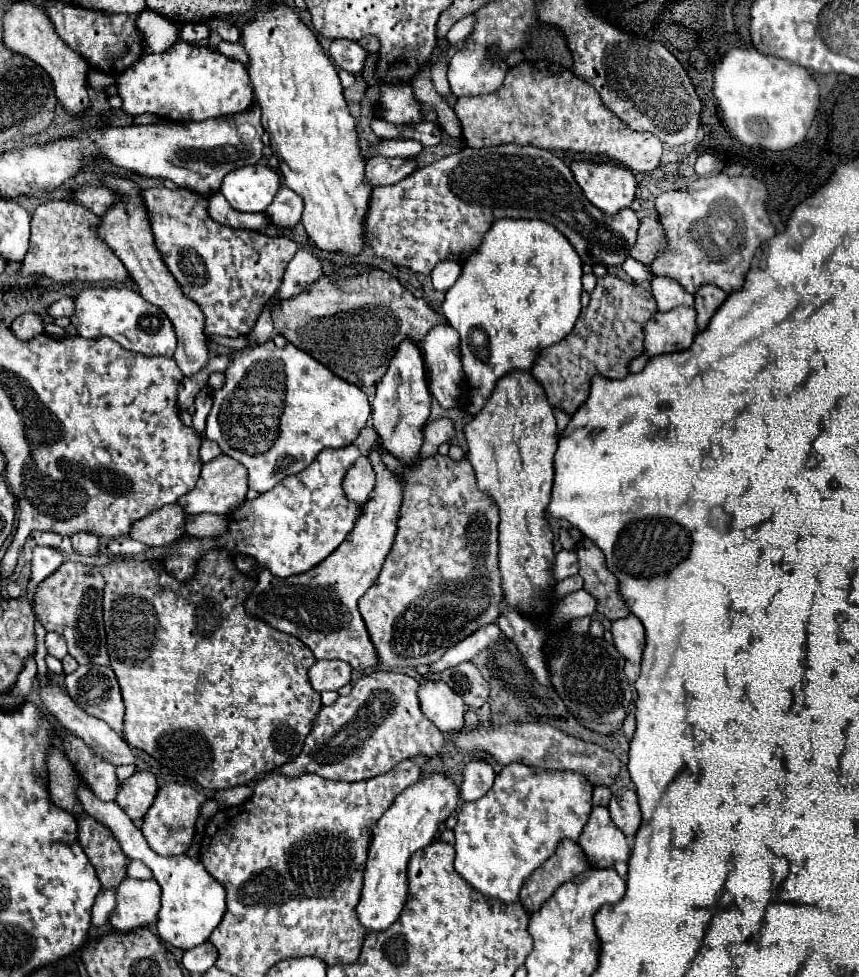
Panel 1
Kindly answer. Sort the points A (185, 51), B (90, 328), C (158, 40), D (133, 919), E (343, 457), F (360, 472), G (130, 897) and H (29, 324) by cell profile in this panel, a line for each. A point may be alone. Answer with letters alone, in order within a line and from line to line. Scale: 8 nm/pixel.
A
B
C
D G
E
F
H

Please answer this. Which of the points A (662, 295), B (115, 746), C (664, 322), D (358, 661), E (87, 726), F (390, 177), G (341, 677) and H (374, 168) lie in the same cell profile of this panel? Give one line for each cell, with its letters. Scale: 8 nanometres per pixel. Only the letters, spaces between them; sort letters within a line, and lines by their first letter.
A
B E
C
D
F H
G

